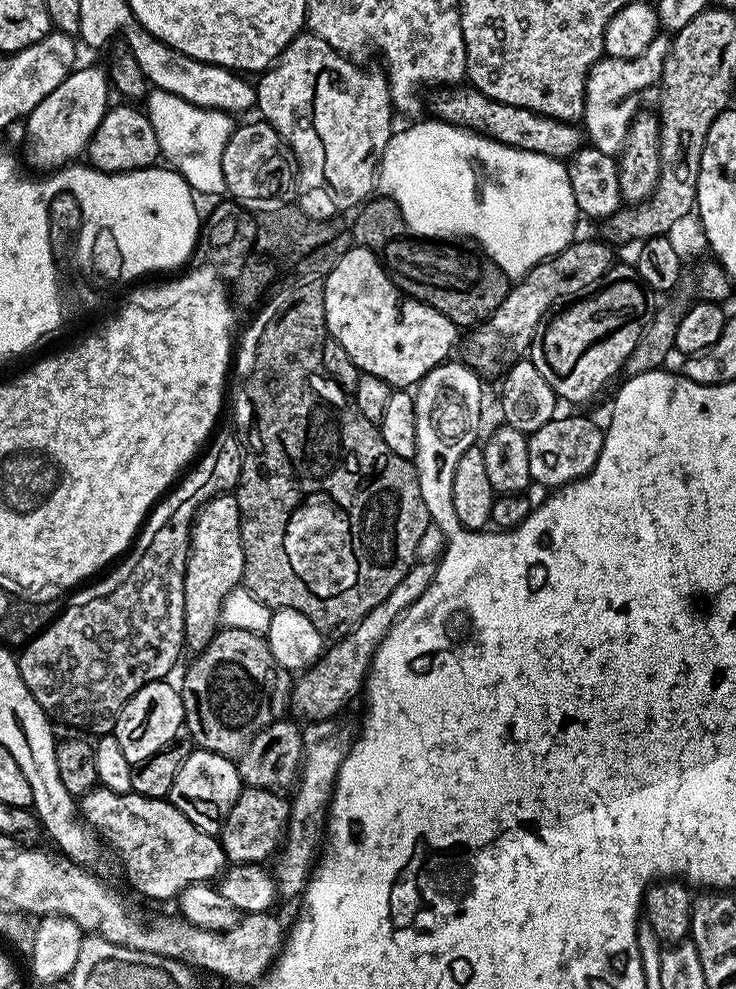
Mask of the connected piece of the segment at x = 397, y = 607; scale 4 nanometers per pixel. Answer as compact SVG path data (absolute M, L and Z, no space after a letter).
M422 560L413 564L406 578L402 578L402 582L398 582L398 586L394 586L394 590L390 590L390 594L382 602L378 602L378 606L374 606L370 614L363 616L351 632L346 632L335 642L329 643L320 659L295 677L296 684L294 680L290 688L291 711L296 711L297 717L305 716L303 719L308 722L339 717L339 712L359 692L361 695L373 654L377 652L382 638L386 638L390 626L394 626L398 617L410 606L414 606L414 602L418 602L422 594L426 594L435 573L436 564L433 561Z

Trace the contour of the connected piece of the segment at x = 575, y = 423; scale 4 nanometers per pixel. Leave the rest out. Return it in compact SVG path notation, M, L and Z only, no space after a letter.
M557 415L546 426L534 430L528 436L530 450L530 474L533 481L544 490L555 490L565 484L580 480L588 475L598 462L598 454L602 454L605 429L600 428L588 416Z

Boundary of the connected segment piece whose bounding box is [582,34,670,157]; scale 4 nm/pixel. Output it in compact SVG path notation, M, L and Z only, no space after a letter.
M657 35L637 60L605 55L588 71L582 128L591 147L597 148L604 155L613 157L623 148L624 139L632 125L632 118L638 111L636 95L646 91L647 88L655 89L659 85L662 66L668 57L669 43L667 35Z

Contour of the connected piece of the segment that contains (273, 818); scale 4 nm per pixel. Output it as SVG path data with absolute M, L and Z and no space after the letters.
M245 787L241 791L238 802L230 806L230 814L226 814L222 830L218 833L220 844L224 848L225 857L232 864L264 864L271 861L278 851L278 845L283 841L288 826L288 809L290 807L287 799L283 800L279 791L271 788Z

